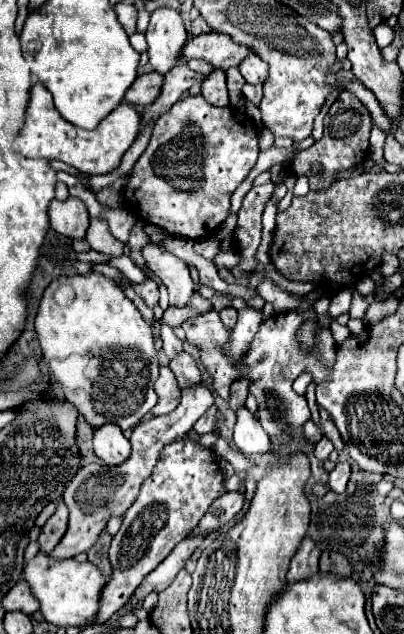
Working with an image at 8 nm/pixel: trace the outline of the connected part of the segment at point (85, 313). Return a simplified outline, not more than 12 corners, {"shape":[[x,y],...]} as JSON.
{"shape":[[98,272],[50,282],[42,360],[106,466],[156,406],[152,326]]}

